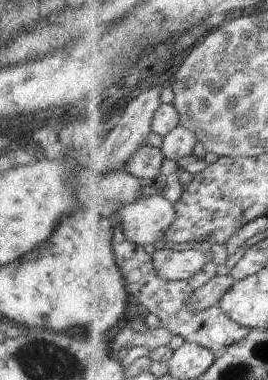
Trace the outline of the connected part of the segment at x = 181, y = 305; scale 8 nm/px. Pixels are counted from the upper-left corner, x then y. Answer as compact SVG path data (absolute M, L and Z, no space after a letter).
M109 208L106 211L113 223L113 248L123 278L127 282L130 297L144 305L148 312L157 313L158 319L160 319L160 323L164 325L164 328L168 328L174 335L182 336L186 342L194 342L211 349L215 354L224 352L231 345L250 335L252 330L249 327L244 327L232 321L232 318L228 317L228 314L224 313L219 305L199 312L193 310L189 306L189 301L195 289L190 287L190 283L186 280L172 282L162 279L159 273L156 273L151 254L144 251L142 244L131 242L127 238L122 222L113 209Z

